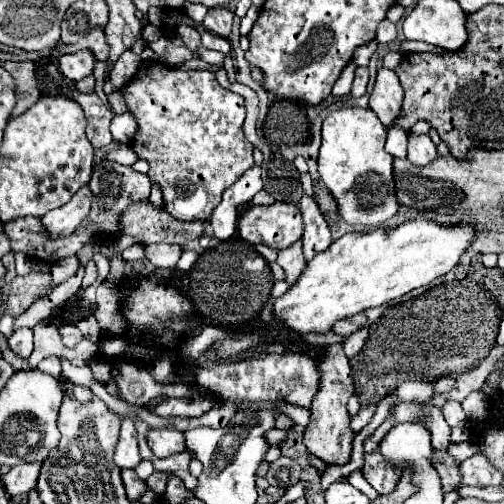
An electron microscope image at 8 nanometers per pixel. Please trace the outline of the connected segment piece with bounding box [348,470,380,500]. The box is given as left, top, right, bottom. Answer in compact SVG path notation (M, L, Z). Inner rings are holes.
M355 470L350 473L348 476L348 481L351 485L366 494L370 500L380 497L380 493L375 491L374 488L363 477L361 470Z

